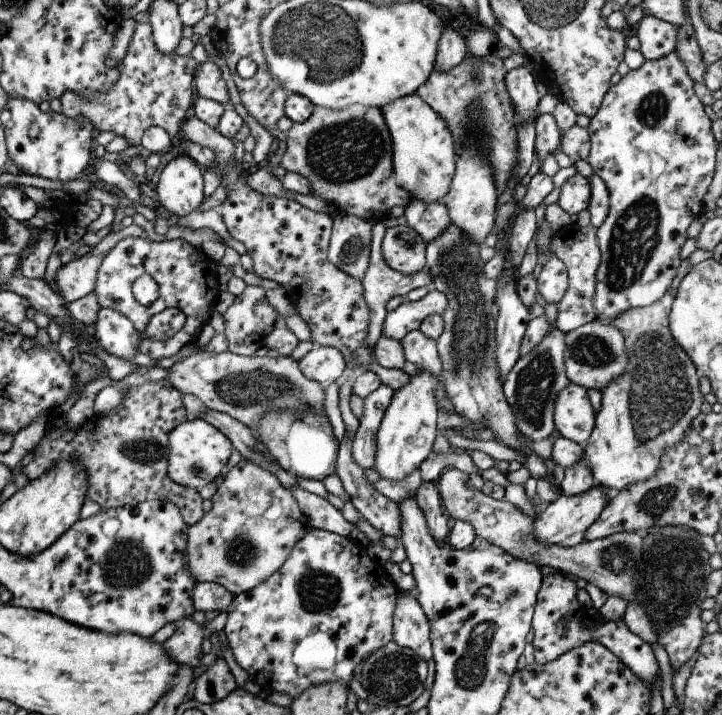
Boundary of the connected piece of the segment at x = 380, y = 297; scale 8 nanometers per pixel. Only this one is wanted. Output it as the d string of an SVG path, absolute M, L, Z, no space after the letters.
M377 225L371 229L371 253L369 256L369 265L362 280L364 287L363 295L371 310L370 324L368 327L369 335L367 336L366 344L372 348L377 343L377 338L383 332L385 318L389 313L386 311L386 303L388 300L390 300L390 298L394 298L394 296L405 297L410 290L420 288L420 286L429 286L430 288L433 282L433 276L428 270L427 264L422 270L409 275L402 274L401 272L390 268L390 266L386 264L386 261L383 259L381 249L382 239L385 232L386 229Z

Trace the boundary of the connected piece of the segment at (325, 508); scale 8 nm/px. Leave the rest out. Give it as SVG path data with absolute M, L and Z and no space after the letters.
M299 486L291 490L303 514L308 516L310 528L322 529L348 537L354 527L341 510L336 509L327 499L305 491Z

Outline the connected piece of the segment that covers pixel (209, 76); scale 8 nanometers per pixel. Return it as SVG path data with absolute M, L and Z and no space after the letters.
M213 61L198 64L193 84L195 96L212 99L227 106L228 89L221 77L220 67Z

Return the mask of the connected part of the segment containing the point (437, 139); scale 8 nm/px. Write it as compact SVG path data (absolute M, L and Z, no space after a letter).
M418 94L403 96L381 109L386 126L391 134L393 144L393 175L398 186L401 186L409 194L410 202L423 203L442 202L451 187L455 175L455 162L457 148L447 122L431 107L423 102Z

